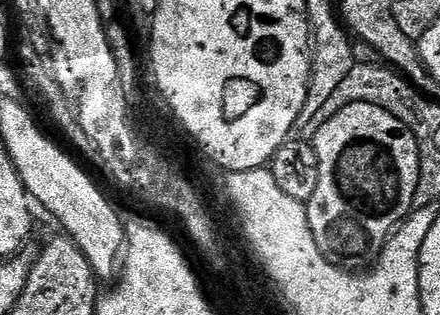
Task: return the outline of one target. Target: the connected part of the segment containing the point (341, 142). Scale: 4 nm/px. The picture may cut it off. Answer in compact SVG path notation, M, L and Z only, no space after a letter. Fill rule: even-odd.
M361 102L360 104L348 104L340 112L336 112L336 116L332 116L332 120L328 120L318 129L318 135L312 141L316 148L316 156L320 160L320 180L316 180L316 192L312 196L312 200L305 203L305 208L308 224L312 228L312 236L316 240L316 248L320 248L320 252L326 257L326 261L334 266L339 266L341 270L349 270L351 272L365 271L367 268L373 267L374 263L378 261L378 257L382 254L382 249L385 248L391 236L394 235L394 231L410 215L411 210L415 209L416 184L422 175L416 136L412 136L409 128L404 124L400 124L400 120L396 120L396 116L392 116L392 112L384 112L384 108L380 108L376 104L364 104Z

